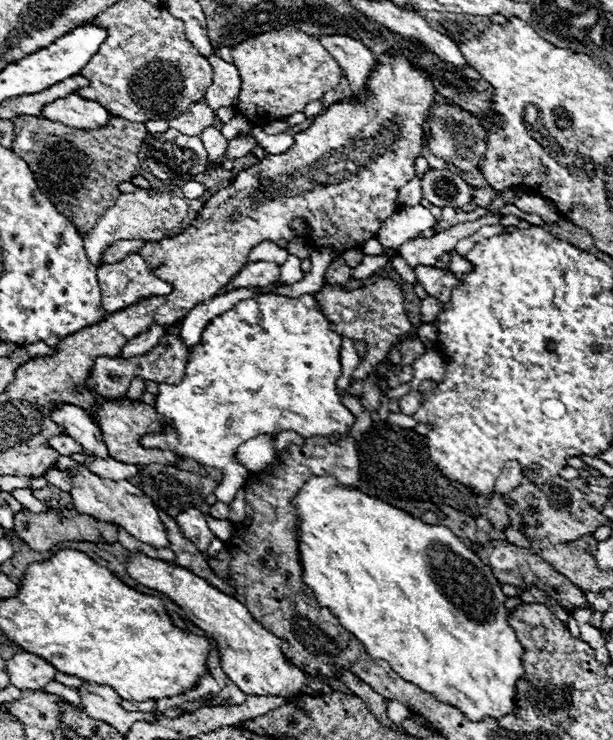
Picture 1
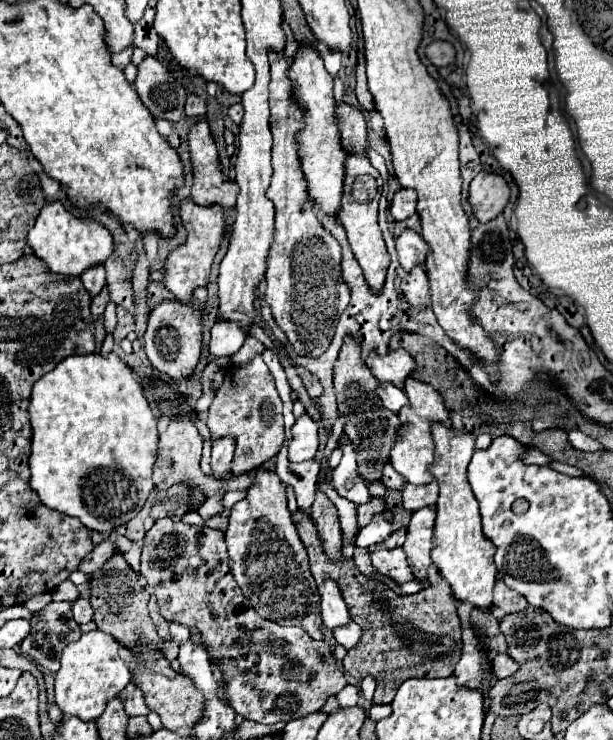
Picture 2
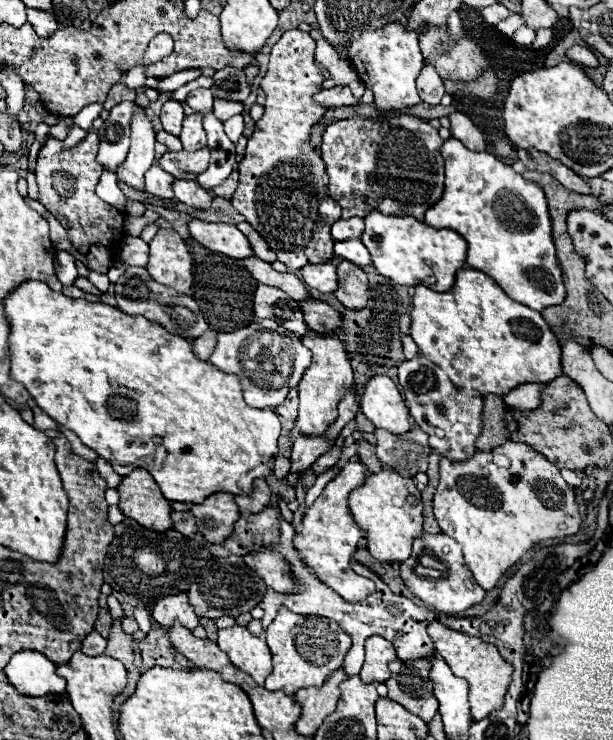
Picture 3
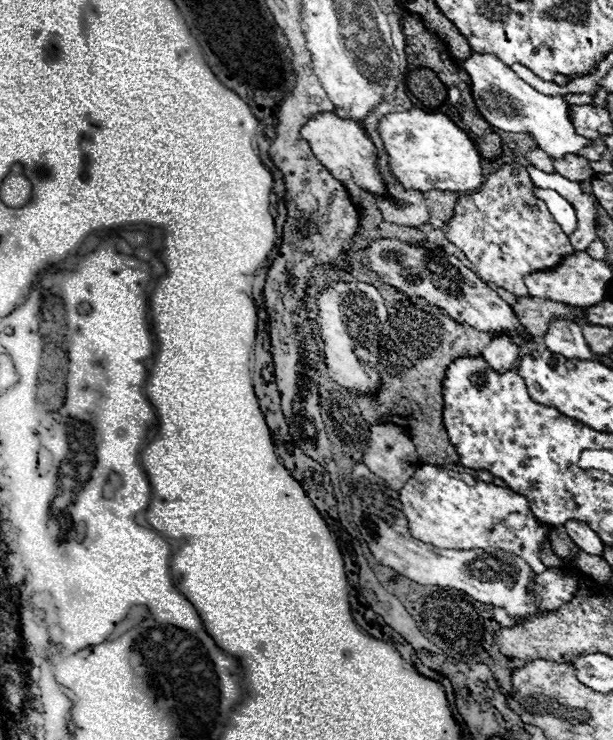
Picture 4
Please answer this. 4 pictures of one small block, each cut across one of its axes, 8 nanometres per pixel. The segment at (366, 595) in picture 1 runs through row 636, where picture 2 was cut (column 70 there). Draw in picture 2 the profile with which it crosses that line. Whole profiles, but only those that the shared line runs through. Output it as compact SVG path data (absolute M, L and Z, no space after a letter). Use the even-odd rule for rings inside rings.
M114 352L110 356L72 356L44 374L32 388L30 420L34 432L30 486L38 492L44 506L80 518L84 526L96 532L112 532L142 510L154 488L152 470L158 458L156 418L132 370Z

